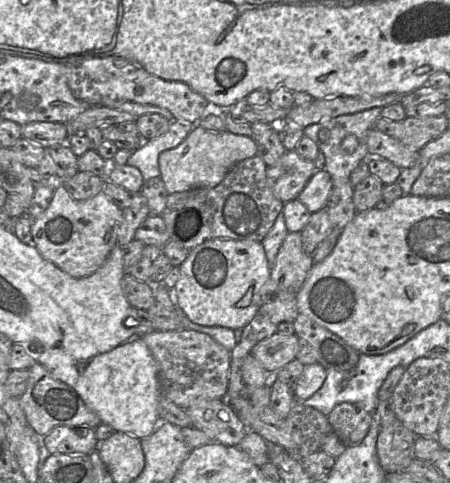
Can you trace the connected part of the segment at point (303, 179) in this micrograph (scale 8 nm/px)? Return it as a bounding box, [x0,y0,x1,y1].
[266,150,315,203]

